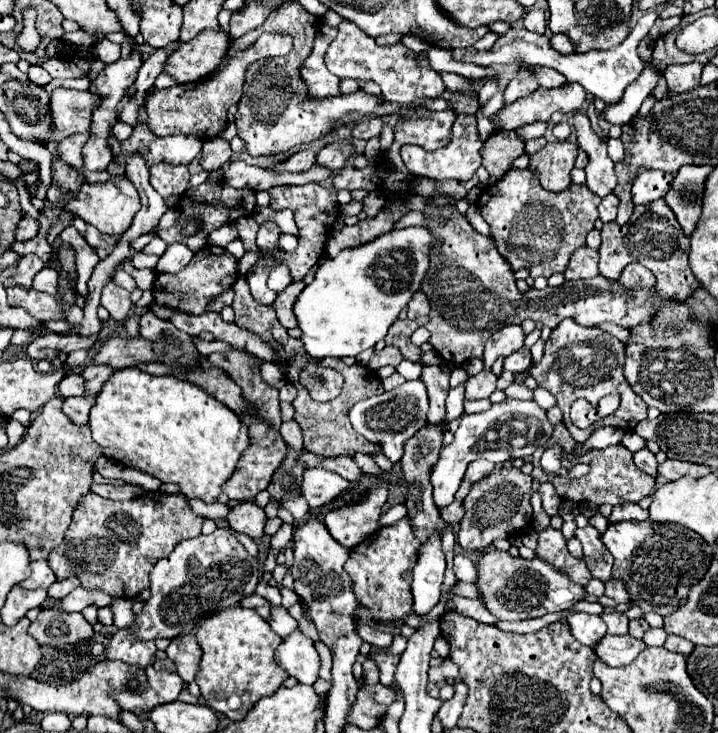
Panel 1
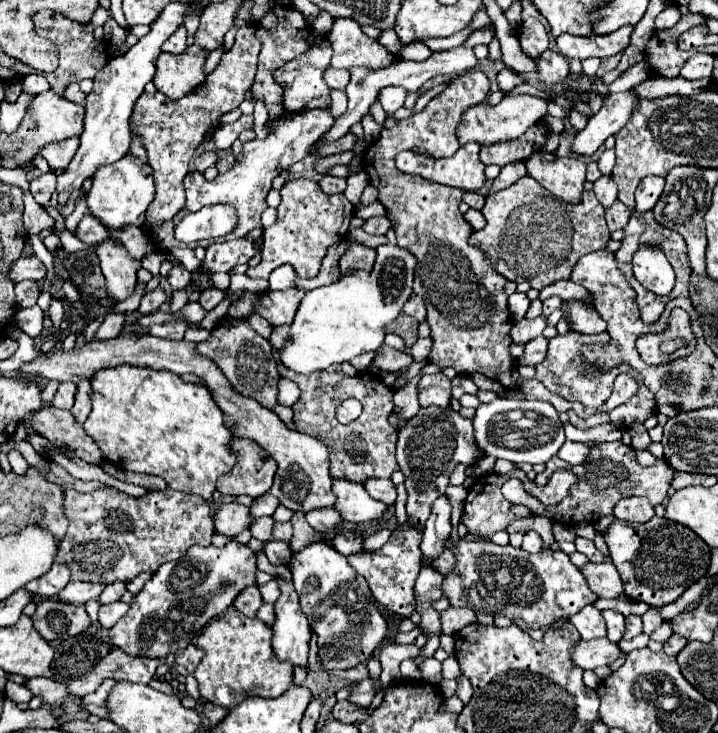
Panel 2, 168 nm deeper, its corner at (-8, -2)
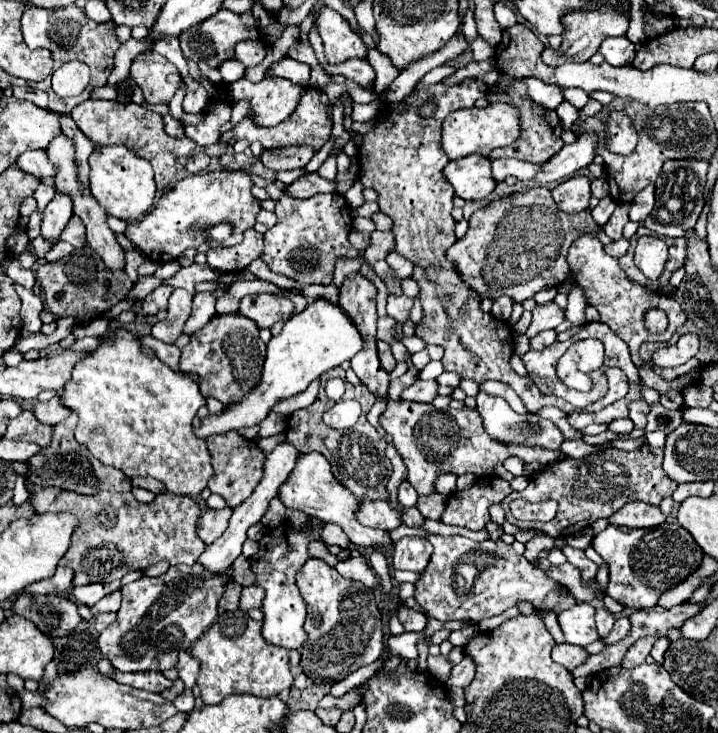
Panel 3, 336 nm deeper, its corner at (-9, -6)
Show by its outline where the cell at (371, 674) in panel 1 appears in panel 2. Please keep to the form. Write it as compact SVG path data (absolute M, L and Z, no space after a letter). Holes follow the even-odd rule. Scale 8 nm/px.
M367 678L367 680L361 680L361 682L357 682L357 686L351 690L351 694L347 696L347 700L349 702L357 702L357 706L361 706L361 708L367 708L369 704L371 704L371 700L373 700L373 682Z

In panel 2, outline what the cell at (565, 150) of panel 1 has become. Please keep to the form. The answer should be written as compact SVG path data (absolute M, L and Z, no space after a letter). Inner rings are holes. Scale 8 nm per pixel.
M541 154L525 160L527 174L539 180L553 196L575 204L581 198L585 184L585 162L579 158L557 158L555 162L541 162Z

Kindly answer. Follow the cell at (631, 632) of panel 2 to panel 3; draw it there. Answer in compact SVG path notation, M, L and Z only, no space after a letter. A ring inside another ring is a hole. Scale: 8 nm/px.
M620 616L620 618L616 620L616 626L612 628L612 634L604 640L604 644L616 644L616 642L620 642L622 638L626 638L626 636L630 634L630 630L632 630L630 616Z

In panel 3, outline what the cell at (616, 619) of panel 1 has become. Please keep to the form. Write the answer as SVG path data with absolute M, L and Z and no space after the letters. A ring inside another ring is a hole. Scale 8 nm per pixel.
M606 608L596 610L596 626L598 626L598 634L600 634L600 638L606 638L606 636L610 634L614 622L616 622L616 616L614 616L612 612L608 612Z

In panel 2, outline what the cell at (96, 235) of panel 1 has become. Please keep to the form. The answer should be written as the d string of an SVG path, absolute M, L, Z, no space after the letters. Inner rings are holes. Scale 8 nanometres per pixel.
M87 214L87 216L81 218L81 222L79 222L77 230L75 230L75 236L81 242L85 242L85 244L95 246L97 242L103 242L105 238L109 238L109 232L107 232L107 228L95 216Z

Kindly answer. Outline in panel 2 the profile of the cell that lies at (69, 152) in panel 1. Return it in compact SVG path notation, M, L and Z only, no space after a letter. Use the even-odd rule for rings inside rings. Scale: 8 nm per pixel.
M73 136L63 142L55 142L51 146L43 146L43 150L39 150L39 156L47 160L51 170L57 170L57 168L63 170L63 168L67 168L71 158L75 156L77 148L79 148L79 138Z

